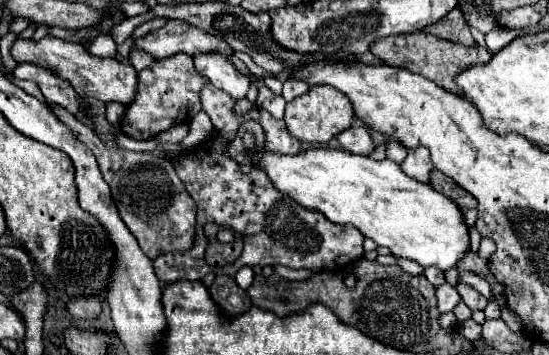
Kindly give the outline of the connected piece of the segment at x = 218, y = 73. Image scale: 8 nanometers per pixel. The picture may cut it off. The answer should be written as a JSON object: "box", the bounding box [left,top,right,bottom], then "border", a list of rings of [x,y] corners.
{"box":[193,52,251,100],"border":[[[207,52],[207,54],[195,54],[193,62],[195,62],[195,70],[205,78],[209,78],[209,82],[215,88],[229,92],[229,96],[233,96],[235,100],[245,98],[251,84],[249,76],[239,72],[235,64],[229,60],[229,56]]]}

